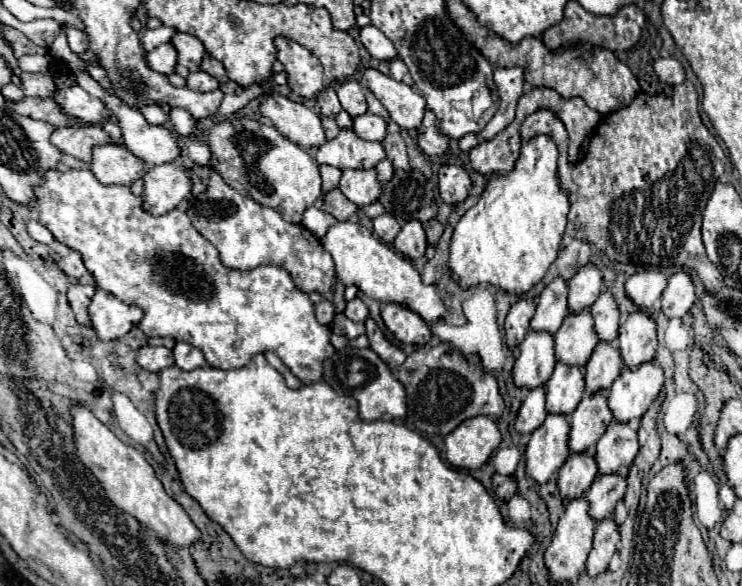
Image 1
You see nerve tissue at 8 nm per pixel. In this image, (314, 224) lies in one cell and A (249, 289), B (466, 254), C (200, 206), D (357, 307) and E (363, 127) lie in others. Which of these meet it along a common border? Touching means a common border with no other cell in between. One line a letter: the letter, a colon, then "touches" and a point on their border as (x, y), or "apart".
A: apart
B: apart
C: touches (309, 230)
D: apart
E: apart

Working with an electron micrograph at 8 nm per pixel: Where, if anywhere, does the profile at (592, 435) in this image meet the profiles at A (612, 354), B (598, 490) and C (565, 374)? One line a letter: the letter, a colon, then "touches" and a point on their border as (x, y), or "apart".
A: touches (595, 391)
B: apart
C: touches (577, 405)

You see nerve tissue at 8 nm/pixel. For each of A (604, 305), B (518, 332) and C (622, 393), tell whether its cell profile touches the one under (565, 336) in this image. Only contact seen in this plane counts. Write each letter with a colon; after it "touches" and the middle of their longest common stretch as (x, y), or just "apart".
A: touches (593, 325)
B: apart
C: apart

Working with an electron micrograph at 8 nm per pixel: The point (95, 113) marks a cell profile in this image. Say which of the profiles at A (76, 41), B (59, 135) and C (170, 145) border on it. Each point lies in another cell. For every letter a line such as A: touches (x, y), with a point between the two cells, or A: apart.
A: apart
B: touches (90, 125)
C: touches (93, 95)

